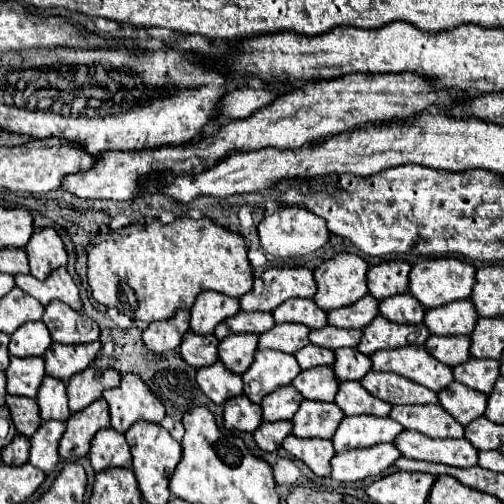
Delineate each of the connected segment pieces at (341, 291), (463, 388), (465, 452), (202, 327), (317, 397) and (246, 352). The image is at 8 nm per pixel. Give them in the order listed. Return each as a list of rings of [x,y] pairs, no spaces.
[[[342,253],[324,261],[314,271],[318,285],[318,293],[314,295],[316,305],[324,311],[332,311],[356,303],[368,293],[366,271],[366,261],[352,253]]]
[[[458,381],[438,391],[438,397],[440,405],[444,405],[444,409],[448,409],[448,413],[452,413],[452,417],[456,417],[462,425],[468,425],[476,417],[484,415],[488,401],[484,393],[476,393],[476,389],[468,389],[468,385],[460,385]]]
[[[402,431],[394,441],[404,457],[444,463],[452,467],[478,465],[478,449],[468,439],[432,439],[420,433]]]
[[[204,291],[196,297],[192,305],[192,321],[190,329],[194,333],[212,333],[218,323],[236,315],[240,311],[240,303],[236,297],[228,297],[216,291]]]
[[[320,367],[320,369],[308,369],[302,371],[292,385],[306,397],[314,401],[334,401],[338,393],[338,377],[332,373],[332,367]]]
[[[240,333],[234,337],[226,337],[218,345],[220,361],[224,361],[224,365],[238,375],[242,375],[252,365],[256,349],[258,349],[258,335],[254,333]]]

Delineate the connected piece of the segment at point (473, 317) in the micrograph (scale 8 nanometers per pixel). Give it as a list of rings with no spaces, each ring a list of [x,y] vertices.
[[[468,299],[426,311],[424,323],[432,335],[470,335],[476,327],[478,313]]]

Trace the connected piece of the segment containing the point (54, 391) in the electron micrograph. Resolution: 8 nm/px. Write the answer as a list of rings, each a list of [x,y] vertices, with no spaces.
[[[44,377],[36,403],[40,407],[40,417],[42,419],[58,419],[66,421],[70,417],[68,409],[68,399],[66,399],[66,385],[64,381],[56,381],[56,377]]]

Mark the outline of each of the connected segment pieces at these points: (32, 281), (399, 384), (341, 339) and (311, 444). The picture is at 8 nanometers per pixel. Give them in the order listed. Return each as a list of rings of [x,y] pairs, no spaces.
[[[64,267],[56,269],[52,275],[48,275],[44,281],[38,281],[32,275],[16,275],[16,285],[30,293],[32,297],[36,297],[42,305],[48,305],[52,299],[60,299],[66,305],[70,305],[72,309],[80,311],[82,309],[82,301],[78,295],[78,287],[72,281],[72,277],[66,273]]]
[[[370,371],[362,381],[360,381],[372,395],[380,397],[382,401],[388,401],[392,405],[406,405],[406,403],[438,403],[436,391],[426,389],[406,377],[400,377],[398,373],[380,373],[380,371]]]
[[[326,325],[322,329],[310,331],[310,343],[328,347],[328,349],[340,349],[340,347],[358,347],[362,337],[362,329],[340,329],[334,325]]]
[[[288,435],[282,441],[282,447],[292,453],[294,457],[302,459],[312,471],[314,475],[330,475],[332,471],[332,457],[334,457],[334,445],[332,441],[316,441],[316,439],[302,439],[302,437],[292,437]]]

